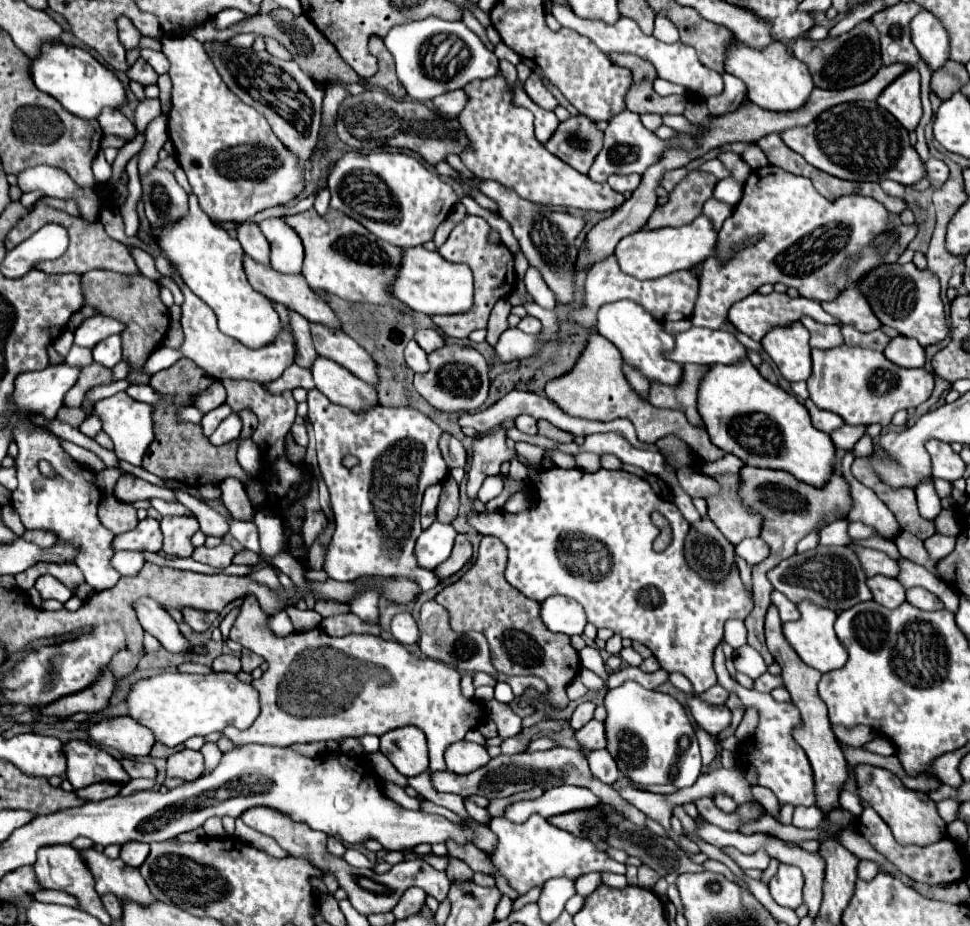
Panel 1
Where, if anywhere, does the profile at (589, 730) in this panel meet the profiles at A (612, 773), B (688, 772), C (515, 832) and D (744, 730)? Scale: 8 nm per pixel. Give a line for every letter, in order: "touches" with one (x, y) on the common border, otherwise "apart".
A: touches (597, 749)
B: touches (605, 734)
C: apart
D: apart

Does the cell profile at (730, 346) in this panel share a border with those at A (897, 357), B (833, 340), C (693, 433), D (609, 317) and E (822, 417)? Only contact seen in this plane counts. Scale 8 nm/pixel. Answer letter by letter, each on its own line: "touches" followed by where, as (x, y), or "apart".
A: apart
B: apart
C: apart
D: touches (670, 351)
E: apart

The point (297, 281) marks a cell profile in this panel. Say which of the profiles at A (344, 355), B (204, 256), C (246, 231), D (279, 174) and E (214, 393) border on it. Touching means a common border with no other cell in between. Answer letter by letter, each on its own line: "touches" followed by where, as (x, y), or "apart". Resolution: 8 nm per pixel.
A: touches (326, 325)
B: touches (251, 284)
C: touches (256, 260)
D: apart
E: apart

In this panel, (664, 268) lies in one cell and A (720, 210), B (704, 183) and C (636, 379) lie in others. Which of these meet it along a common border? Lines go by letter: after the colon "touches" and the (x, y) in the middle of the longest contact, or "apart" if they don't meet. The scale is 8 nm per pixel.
A: touches (711, 221)
B: touches (673, 226)
C: apart

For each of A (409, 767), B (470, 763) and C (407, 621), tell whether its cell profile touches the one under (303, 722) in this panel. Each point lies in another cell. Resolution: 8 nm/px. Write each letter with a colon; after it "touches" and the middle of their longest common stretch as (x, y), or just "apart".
A: touches (422, 732)
B: touches (447, 749)
C: touches (402, 644)

